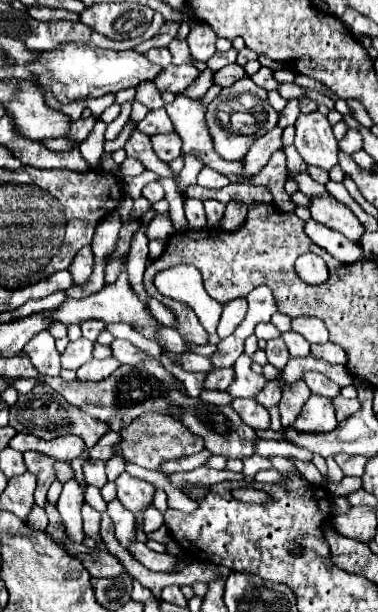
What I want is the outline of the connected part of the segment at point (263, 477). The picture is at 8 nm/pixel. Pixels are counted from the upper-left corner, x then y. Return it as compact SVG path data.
M276 469L260 471L260 473L254 475L254 479L256 479L258 483L276 483L276 485L282 485L282 481L284 481L284 477L282 477Z

